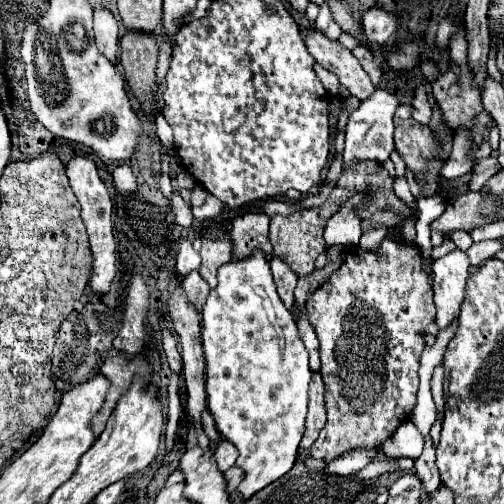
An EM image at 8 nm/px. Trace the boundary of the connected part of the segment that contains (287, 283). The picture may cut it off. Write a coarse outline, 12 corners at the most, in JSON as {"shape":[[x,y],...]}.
{"shape":[[276,256],[270,260],[274,284],[292,310],[298,276]]}

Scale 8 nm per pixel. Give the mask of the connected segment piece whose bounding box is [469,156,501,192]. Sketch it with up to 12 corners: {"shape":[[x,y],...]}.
{"shape":[[496,157],[478,159],[469,183],[473,192],[481,190],[501,165]]}

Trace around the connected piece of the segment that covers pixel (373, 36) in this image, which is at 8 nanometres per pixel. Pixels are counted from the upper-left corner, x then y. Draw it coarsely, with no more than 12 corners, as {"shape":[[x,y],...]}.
{"shape":[[380,8],[364,14],[370,42],[386,46],[396,32],[396,18]]}

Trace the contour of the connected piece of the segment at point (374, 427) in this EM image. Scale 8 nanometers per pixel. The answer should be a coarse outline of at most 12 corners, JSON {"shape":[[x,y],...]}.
{"shape":[[356,248],[310,294],[332,462],[416,406],[436,320],[418,248]]}

